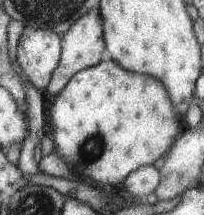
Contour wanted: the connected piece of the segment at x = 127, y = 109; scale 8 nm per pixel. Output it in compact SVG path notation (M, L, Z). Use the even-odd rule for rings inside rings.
M112 59L76 73L56 97L51 113L56 154L74 173L106 189L121 187L131 171L165 157L184 129L162 81L126 71Z

